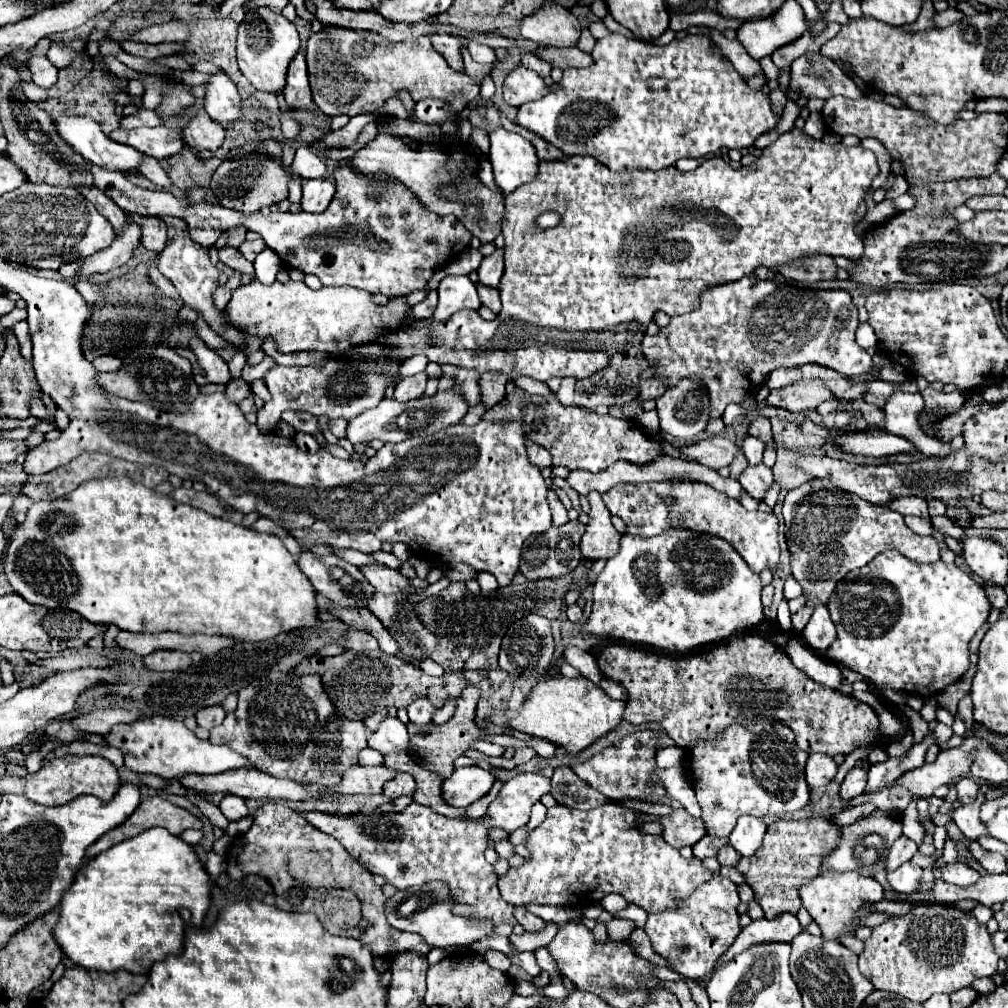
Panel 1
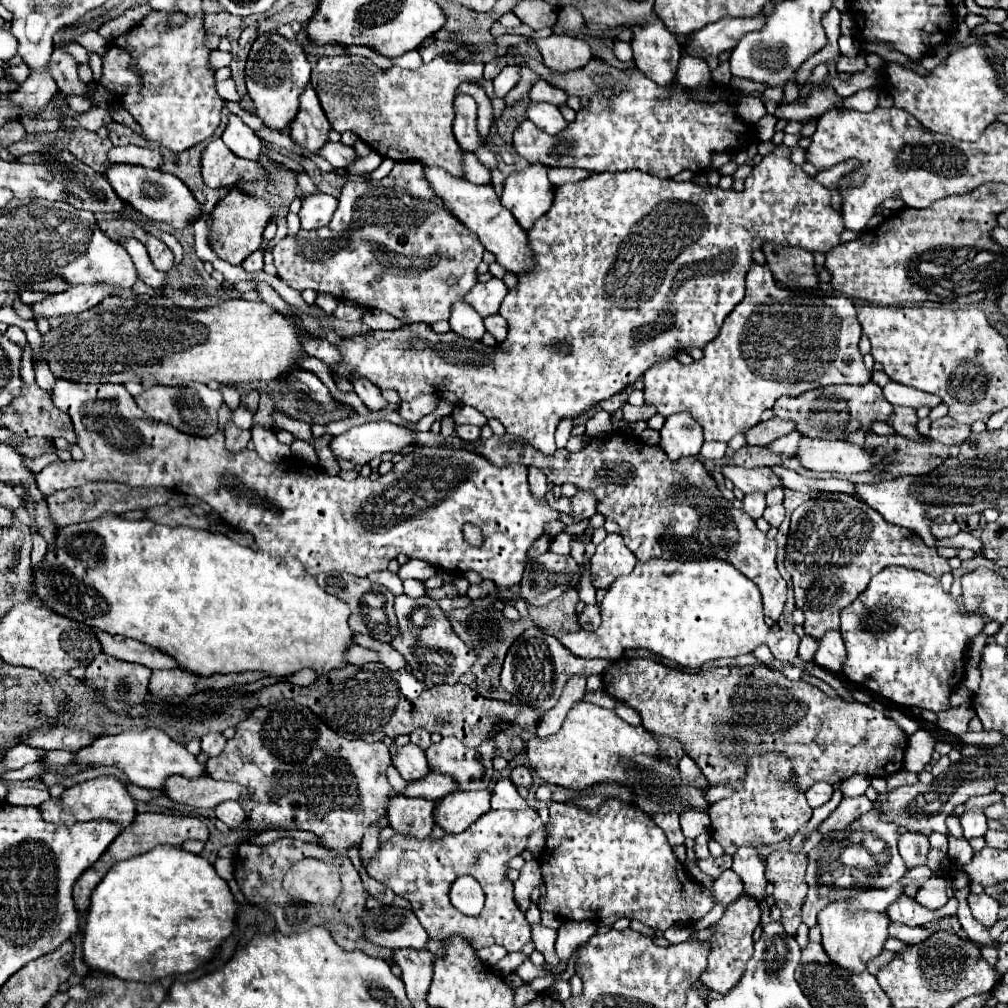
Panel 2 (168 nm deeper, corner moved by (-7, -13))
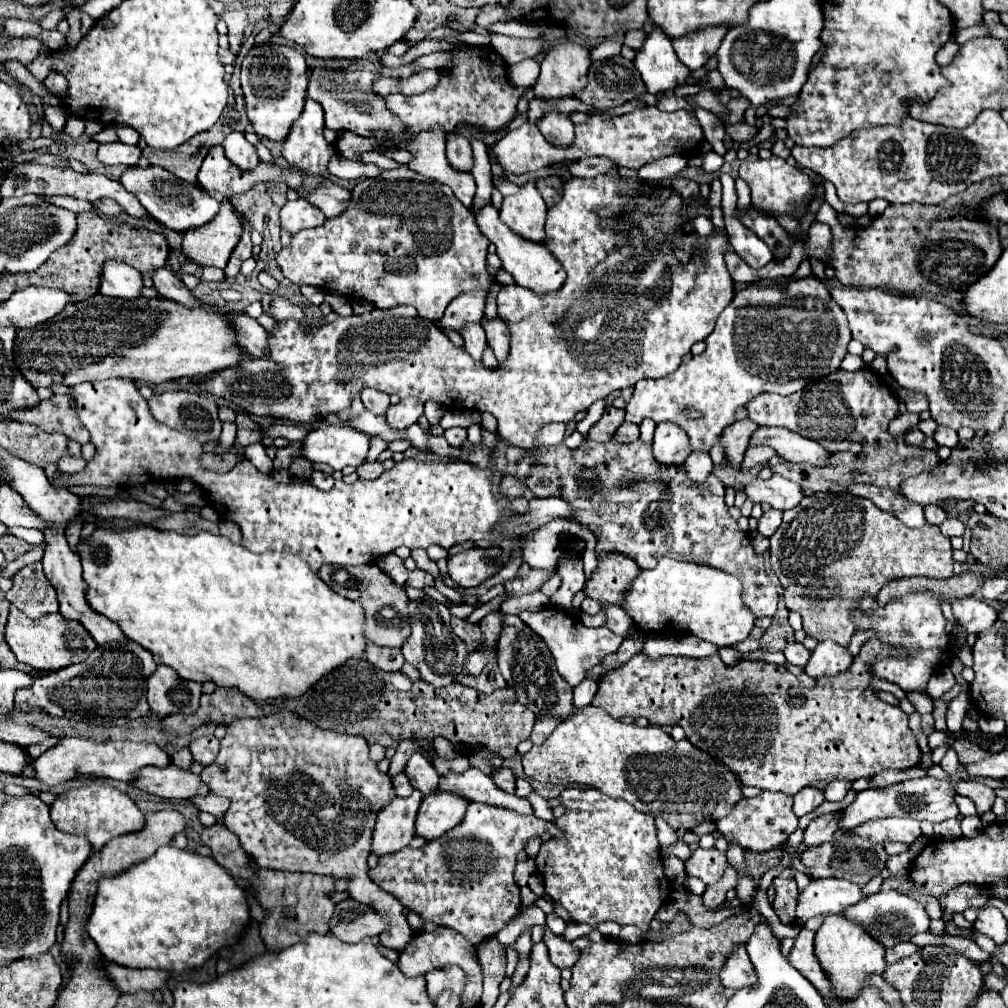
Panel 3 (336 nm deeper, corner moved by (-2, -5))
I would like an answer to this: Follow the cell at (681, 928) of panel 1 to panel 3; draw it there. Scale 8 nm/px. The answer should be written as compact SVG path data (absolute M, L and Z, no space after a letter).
M744 946L734 950L734 954L730 954L730 958L726 960L726 966L720 970L720 980L726 988L734 988L734 990L756 984L758 978L756 978L754 966L752 966Z

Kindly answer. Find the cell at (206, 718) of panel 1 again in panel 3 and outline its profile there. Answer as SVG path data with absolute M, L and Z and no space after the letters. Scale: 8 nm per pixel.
M202 736L190 744L190 752L194 762L198 762L200 766L210 766L218 756L218 738Z

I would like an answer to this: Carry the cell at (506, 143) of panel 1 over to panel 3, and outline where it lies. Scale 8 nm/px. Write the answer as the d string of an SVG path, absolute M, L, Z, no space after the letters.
M534 182L520 186L516 196L506 196L500 208L500 220L518 236L530 242L544 242L546 224L546 204L536 190Z

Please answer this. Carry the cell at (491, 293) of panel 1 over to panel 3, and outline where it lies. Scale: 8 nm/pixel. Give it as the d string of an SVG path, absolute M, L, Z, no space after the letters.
M500 318L494 320L482 320L482 326L486 330L488 336L488 344L494 350L494 356L498 362L504 362L508 356L508 348L510 348L510 330L506 326L506 322L502 322Z

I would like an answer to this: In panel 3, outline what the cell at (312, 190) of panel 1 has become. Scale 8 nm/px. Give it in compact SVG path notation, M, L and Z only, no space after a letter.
M308 200L286 202L280 210L280 224L290 234L296 234L304 228L318 228L324 224L324 220L326 216L318 208L314 208L314 204L310 204Z

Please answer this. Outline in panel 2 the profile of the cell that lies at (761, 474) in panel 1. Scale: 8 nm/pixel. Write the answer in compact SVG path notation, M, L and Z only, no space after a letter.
M773 504L773 506L767 506L767 508L765 508L763 518L765 518L771 526L779 526L779 524L783 522L783 518L785 518L785 508L783 508L783 504Z

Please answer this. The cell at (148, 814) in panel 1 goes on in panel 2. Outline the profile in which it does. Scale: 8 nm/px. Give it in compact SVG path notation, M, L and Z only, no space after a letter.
M145 812L145 814L137 814L135 822L127 828L121 830L121 834L111 842L111 846L103 852L103 856L89 868L83 872L83 876L75 882L75 888L73 888L73 898L75 898L75 904L81 912L87 910L89 906L89 896L93 892L93 888L103 880L103 876L109 872L109 868L113 864L117 864L119 860L127 860L127 858L133 858L133 856L139 856L147 850L151 850L153 846L159 846L159 844L175 844L175 846L181 846L183 842L187 840L201 840L201 842L207 842L209 838L209 828L205 826L205 822L201 822L199 818L191 818L191 816L179 816L179 814L159 814L159 812Z

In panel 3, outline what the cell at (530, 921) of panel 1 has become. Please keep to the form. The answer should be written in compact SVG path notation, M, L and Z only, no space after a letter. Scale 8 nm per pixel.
M552 930L544 932L544 942L550 950L550 960L558 966L558 968L572 968L578 958L580 958L580 950L572 946L572 942L564 940L562 936L556 936Z

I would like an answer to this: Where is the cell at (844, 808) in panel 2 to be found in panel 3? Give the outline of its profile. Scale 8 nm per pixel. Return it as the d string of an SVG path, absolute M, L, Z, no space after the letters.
M834 812L824 814L824 816L818 816L818 818L814 818L814 820L808 824L808 828L804 830L804 840L802 840L802 844L804 844L806 848L820 846L820 844L828 842L836 830L838 830L838 818L834 818Z

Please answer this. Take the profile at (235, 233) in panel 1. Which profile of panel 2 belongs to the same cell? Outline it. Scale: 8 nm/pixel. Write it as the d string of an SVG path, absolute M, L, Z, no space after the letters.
M231 188L225 194L225 198L217 202L213 214L209 216L211 218L211 238L215 234L219 234L219 238L221 238L219 246L213 244L215 254L221 260L227 260L231 264L241 264L249 254L261 250L263 230L271 222L271 216L273 216L271 204L265 198L255 198L255 196L245 194L239 188Z

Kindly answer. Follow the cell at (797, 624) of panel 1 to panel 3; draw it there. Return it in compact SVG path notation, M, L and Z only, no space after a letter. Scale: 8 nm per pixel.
M788 642L786 648L784 648L784 656L786 656L786 660L790 664L804 668L806 662L808 662L808 658L810 658L810 652L800 642Z

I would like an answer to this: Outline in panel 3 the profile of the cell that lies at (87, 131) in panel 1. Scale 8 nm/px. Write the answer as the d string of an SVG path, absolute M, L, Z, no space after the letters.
M134 166L122 176L120 182L128 192L140 198L142 206L146 206L146 210L154 220L176 232L188 232L192 228L200 228L208 224L220 210L220 202L212 198L208 192L204 192L194 184L190 186L180 178L174 178L174 174L170 174L168 170L160 170L158 166L148 166L148 168Z

